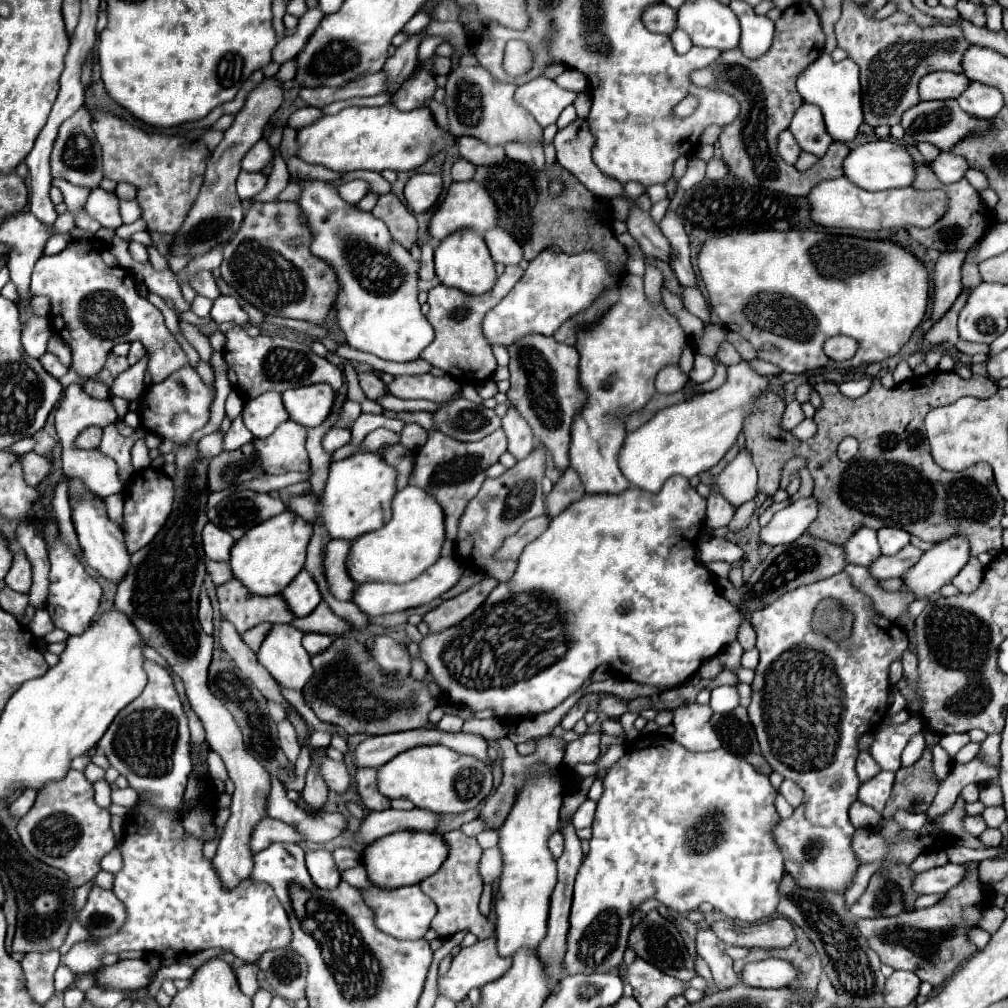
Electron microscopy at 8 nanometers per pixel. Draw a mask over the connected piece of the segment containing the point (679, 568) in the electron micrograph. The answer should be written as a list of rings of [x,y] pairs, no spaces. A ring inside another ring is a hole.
[[[682,476],[668,478],[658,494],[650,494],[650,492],[644,492],[634,486],[620,494],[584,494],[578,502],[574,502],[562,514],[558,514],[542,536],[538,536],[534,542],[530,542],[530,546],[526,546],[526,550],[522,552],[522,556],[518,560],[518,570],[516,570],[514,578],[510,582],[494,588],[492,594],[488,596],[488,600],[470,618],[466,618],[458,626],[452,626],[440,634],[428,634],[420,644],[420,658],[426,662],[434,680],[446,690],[448,698],[452,698],[458,704],[470,706],[474,712],[494,708],[498,718],[512,720],[512,722],[518,718],[536,716],[536,714],[556,708],[570,694],[574,694],[598,666],[612,668],[612,674],[620,674],[620,678],[632,680],[636,684],[650,684],[656,688],[672,688],[676,684],[682,684],[686,678],[690,678],[692,674],[698,672],[698,668],[704,660],[714,658],[722,646],[736,640],[738,628],[744,620],[738,606],[734,606],[730,600],[726,600],[720,594],[710,570],[696,560],[696,544],[700,538],[700,530],[704,526],[704,520],[706,520],[706,500]],[[554,610],[558,612],[562,626],[546,628],[548,626],[546,616],[554,616]],[[540,642],[544,642],[544,646],[546,646],[544,654],[530,658],[528,648],[532,644],[540,644]]]

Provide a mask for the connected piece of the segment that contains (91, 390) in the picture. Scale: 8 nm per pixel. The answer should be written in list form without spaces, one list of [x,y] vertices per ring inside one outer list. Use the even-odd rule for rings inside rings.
[[[86,380],[86,382],[82,384],[82,388],[84,388],[84,392],[90,394],[92,398],[98,398],[98,400],[106,400],[106,398],[110,398],[108,388],[106,388],[102,382],[98,382],[98,380]]]

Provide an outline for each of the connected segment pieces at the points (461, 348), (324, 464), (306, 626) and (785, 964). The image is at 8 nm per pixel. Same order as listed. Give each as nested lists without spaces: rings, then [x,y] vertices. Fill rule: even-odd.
[[[508,266],[504,274],[496,280],[494,288],[482,296],[468,296],[458,288],[448,288],[448,286],[436,286],[428,292],[428,322],[432,324],[436,336],[432,344],[428,344],[420,358],[430,362],[436,368],[442,368],[446,374],[452,378],[458,378],[462,384],[482,384],[488,376],[492,376],[496,368],[496,358],[490,350],[490,344],[486,342],[482,334],[482,320],[488,310],[492,310],[512,288],[514,284],[522,278],[524,270],[520,266]]]
[[[338,412],[336,414],[330,414],[318,428],[310,428],[308,430],[308,440],[306,440],[306,450],[308,450],[308,456],[310,456],[310,466],[314,470],[314,476],[310,478],[310,484],[312,484],[312,492],[316,496],[320,496],[324,492],[324,484],[326,484],[326,478],[328,478],[328,466],[330,466],[330,452],[322,450],[322,436],[324,432],[332,426],[332,422],[336,422],[338,418]]]
[[[324,600],[316,606],[312,614],[304,618],[296,618],[296,622],[292,624],[302,632],[318,632],[318,634],[330,634],[330,636],[342,636],[352,630],[352,624],[336,616]]]
[[[768,958],[762,962],[752,962],[742,970],[742,982],[756,988],[786,988],[798,978],[798,968],[788,960]]]

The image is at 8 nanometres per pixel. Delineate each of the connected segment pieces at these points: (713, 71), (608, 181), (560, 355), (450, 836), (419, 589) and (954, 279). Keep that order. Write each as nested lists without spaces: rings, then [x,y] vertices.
[[[792,4],[776,20],[774,44],[766,56],[750,60],[742,56],[738,48],[732,48],[722,52],[714,64],[702,70],[694,70],[690,74],[692,84],[732,94],[740,104],[738,118],[726,124],[720,134],[722,160],[730,168],[732,176],[742,178],[742,182],[750,182],[752,186],[764,186],[792,196],[806,196],[822,180],[844,176],[842,162],[848,156],[850,148],[842,142],[832,144],[828,154],[806,172],[798,172],[794,166],[786,164],[776,150],[778,134],[790,126],[792,116],[802,106],[802,98],[796,92],[796,78],[822,52],[824,52],[824,32],[820,28],[818,14],[812,10],[810,4]]]
[[[576,118],[570,126],[560,128],[554,136],[556,160],[570,170],[590,192],[600,198],[626,198],[624,184],[602,174],[592,160],[594,134],[586,120]]]
[[[526,334],[510,344],[508,352],[512,388],[506,396],[526,418],[534,436],[552,452],[556,466],[566,470],[572,418],[586,400],[586,394],[578,386],[578,352],[574,346],[560,344],[544,334]]]
[[[452,830],[448,834],[444,834],[444,840],[450,848],[446,862],[440,866],[440,870],[436,874],[432,874],[420,882],[422,892],[428,894],[438,906],[438,914],[432,920],[432,928],[438,932],[440,938],[448,938],[460,930],[470,930],[476,938],[488,938],[490,934],[494,934],[494,926],[478,910],[478,902],[480,902],[480,894],[482,894],[478,862],[482,856],[482,848],[478,846],[476,838],[466,836],[462,830]]]
[[[442,556],[434,566],[430,566],[430,570],[426,570],[426,574],[420,574],[418,578],[414,578],[414,582],[406,582],[406,584],[358,584],[358,590],[354,592],[354,602],[368,616],[382,616],[382,614],[400,612],[406,608],[416,608],[416,606],[432,602],[434,598],[438,598],[440,594],[450,590],[460,580],[464,570],[466,570],[466,566],[460,562],[460,558]]]
[[[942,254],[934,266],[934,306],[932,306],[932,320],[938,322],[956,302],[958,294],[962,292],[960,282],[960,268],[966,254]]]

